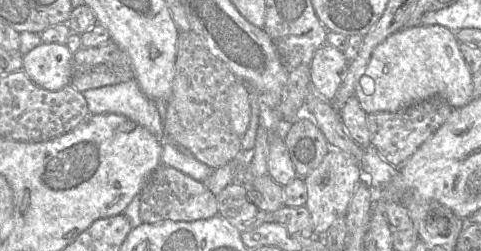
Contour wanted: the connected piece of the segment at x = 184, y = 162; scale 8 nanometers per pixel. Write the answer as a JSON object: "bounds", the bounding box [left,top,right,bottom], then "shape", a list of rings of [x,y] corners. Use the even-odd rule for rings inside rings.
{"bounds":[161,141,213,182],"shape":[[[163,141],[161,164],[175,168],[194,180],[205,182],[213,169],[197,161],[186,150],[169,141]]]}

